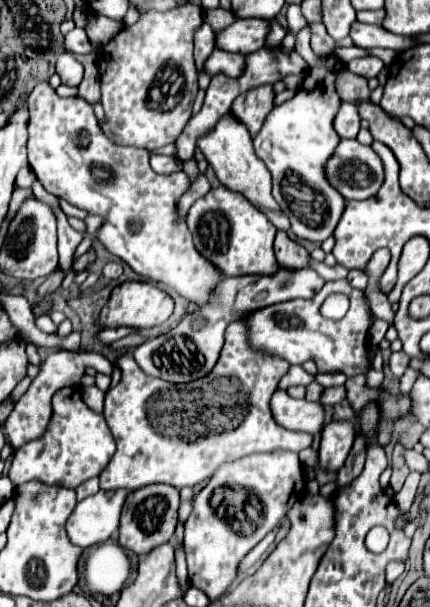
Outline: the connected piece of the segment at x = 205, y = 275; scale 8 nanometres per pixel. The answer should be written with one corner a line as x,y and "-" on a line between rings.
38,83
34,91
28,95
28,161
36,175
36,179
44,185
44,189
56,197
64,197
68,203
88,211
88,215
98,215
104,223
98,229
96,239
116,257
124,259
138,275
158,281
162,285
172,287
178,295
188,299
190,303
204,307
216,285
224,279
214,263
204,259
192,243
186,221
180,217
178,199
188,191
190,177
184,171
176,173
156,173
150,167
150,153
138,147
118,147
110,143
102,131
98,131
96,115
88,101
80,97
62,99
56,91
46,83

